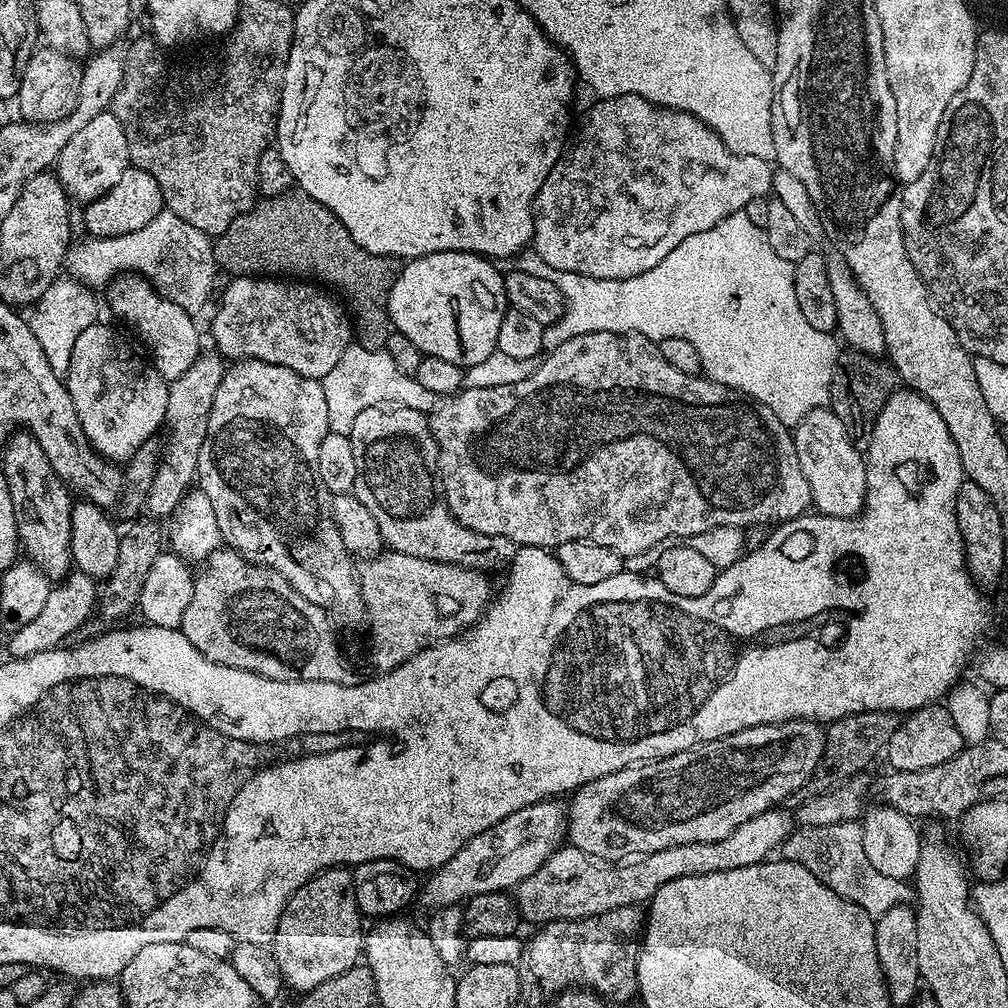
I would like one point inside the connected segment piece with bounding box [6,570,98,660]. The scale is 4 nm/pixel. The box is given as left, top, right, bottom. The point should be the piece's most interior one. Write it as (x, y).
(71, 600)

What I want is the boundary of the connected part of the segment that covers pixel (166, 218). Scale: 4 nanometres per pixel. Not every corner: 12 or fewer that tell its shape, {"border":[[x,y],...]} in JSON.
{"border":[[163,211],[66,257],[93,290],[144,277],[196,314],[216,284],[213,241]]}

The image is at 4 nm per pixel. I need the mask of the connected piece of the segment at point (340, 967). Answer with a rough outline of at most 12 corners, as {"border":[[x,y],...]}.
{"border":[[347,867],[310,877],[270,945],[303,994],[357,967],[365,925]]}

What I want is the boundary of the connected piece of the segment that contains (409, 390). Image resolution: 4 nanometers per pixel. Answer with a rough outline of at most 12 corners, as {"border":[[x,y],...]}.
{"border":[[355,342],[322,377],[328,431],[370,406],[431,414],[438,397],[387,350]]}

